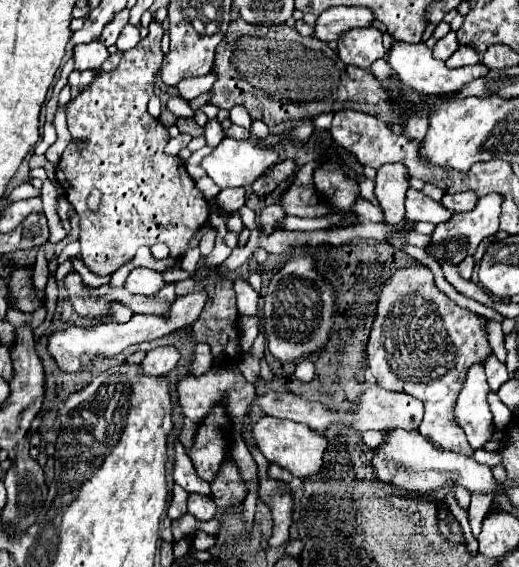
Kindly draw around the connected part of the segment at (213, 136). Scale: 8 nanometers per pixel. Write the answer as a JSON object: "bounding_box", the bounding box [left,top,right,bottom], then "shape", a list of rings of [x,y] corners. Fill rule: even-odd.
{"bounding_box":[204,118,224,146],"shape":[[[214,118],[214,120],[208,120],[208,124],[206,124],[206,134],[204,134],[204,138],[206,138],[206,144],[208,146],[216,146],[222,138],[224,138],[224,132],[222,132],[222,128],[220,128],[220,122]]]}

